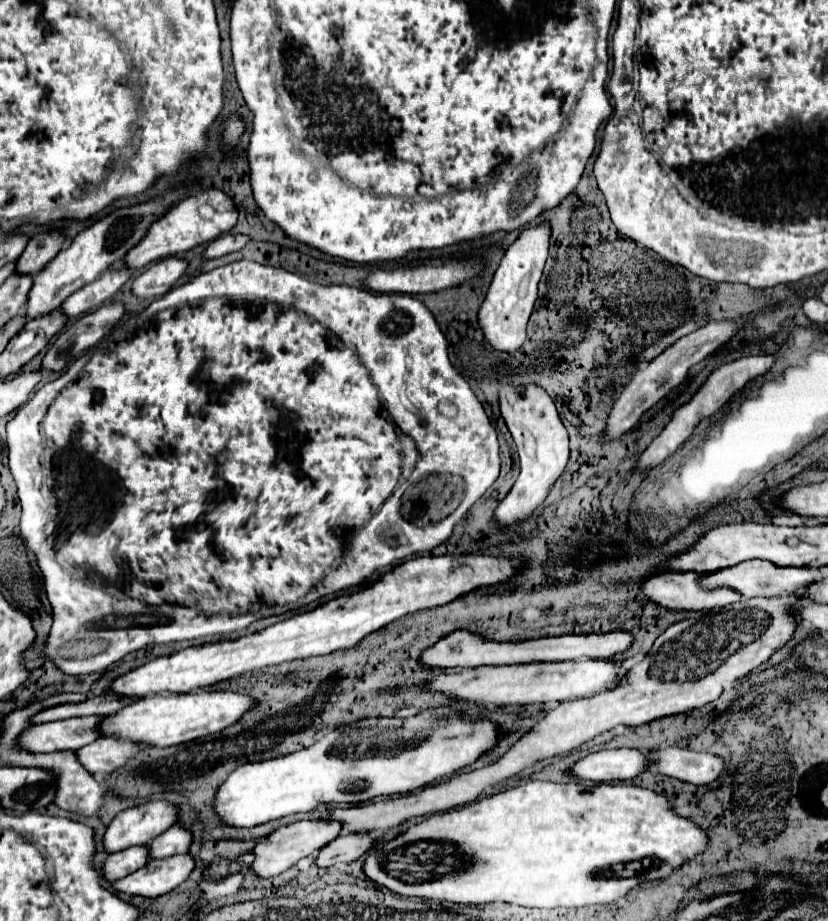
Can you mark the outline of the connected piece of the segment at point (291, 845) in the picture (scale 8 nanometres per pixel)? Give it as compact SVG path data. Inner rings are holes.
M307 819L307 821L297 821L291 825L279 827L277 831L273 831L269 835L269 843L257 843L255 845L255 849L253 849L255 861L251 867L261 877L279 875L285 869L289 869L291 865L295 865L299 859L309 857L309 855L315 857L323 847L327 847L339 835L343 835L343 825L339 821L333 821L333 819Z

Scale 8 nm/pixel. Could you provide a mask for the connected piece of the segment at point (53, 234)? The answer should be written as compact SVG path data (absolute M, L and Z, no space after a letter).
M47 231L35 235L17 259L17 273L39 273L61 251L63 241L65 235L61 231Z

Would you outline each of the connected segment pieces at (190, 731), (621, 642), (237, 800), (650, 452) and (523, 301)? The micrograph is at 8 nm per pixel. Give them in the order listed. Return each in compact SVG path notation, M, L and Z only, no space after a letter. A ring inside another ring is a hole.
M201 691L201 693L143 697L137 699L133 705L123 707L115 715L107 717L103 723L103 731L111 737L137 739L155 747L171 747L219 733L241 721L241 717L253 711L257 705L259 701L255 697L233 691Z
M457 629L445 635L435 645L421 653L419 663L431 669L451 669L451 667L479 667L479 665L509 665L509 663L531 663L531 661L575 661L575 659L617 659L633 645L633 633L629 631L609 631L597 635L561 635L543 637L529 641L493 641L479 633Z
M439 707L439 709L431 709L431 711L425 711L423 715L419 717L411 717L411 719L387 719L387 717L379 717L379 719L367 719L367 721L361 721L353 727L341 727L339 731L331 731L329 735L325 735L321 741L317 741L313 747L309 749L301 749L301 751L295 751L295 753L289 753L289 755L283 755L283 757L277 757L277 759L269 759L269 761L259 761L259 763L245 763L241 767L237 767L229 777L227 781L221 785L221 791L217 791L217 799L215 799L215 811L217 815L221 817L223 823L227 825L235 825L235 827L255 827L255 825L261 825L261 823L267 823L267 821L273 821L273 819L281 819L281 817L287 817L287 815L295 815L295 813L309 813L311 809L315 809L319 803L363 803L363 801L369 801L373 797L379 797L379 795L395 795L395 793L411 793L431 781L435 781L437 777L443 777L447 773L453 773L465 765L471 765L473 761L477 761L485 751L489 751L497 741L497 731L495 727L489 723L489 721L479 721L479 723L469 723L469 721L463 721L461 715L457 713L449 713L447 707Z
M749 355L749 357L743 357L743 359L737 359L737 361L733 361L733 363L727 363L727 365L721 365L717 371L713 371L711 373L711 377L707 379L707 383L695 393L695 397L689 401L689 403L685 403L683 407L679 407L675 413L673 413L673 417L671 417L671 421L667 423L667 427L661 431L661 435L659 437L655 437L653 439L653 443L645 449L645 453L639 457L639 461L637 461L637 471L641 471L641 473L647 473L647 471L653 471L655 467L659 467L665 459L669 459L689 437L691 437L691 433L693 433L693 429L697 427L697 423L701 421L701 419L705 419L705 417L711 417L713 413L717 413L737 391L741 391L751 379L755 379L755 377L761 377L761 375L765 375L771 367L773 367L773 363L775 363L775 355Z
M541 223L521 231L521 235L505 251L487 297L479 309L479 325L497 351L519 351L525 341L525 325L537 299L537 285L543 275L547 249L551 239L551 225Z

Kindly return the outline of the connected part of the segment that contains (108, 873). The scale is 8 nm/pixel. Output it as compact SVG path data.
M149 845L129 847L119 853L111 853L103 865L105 879L109 879L109 881L123 879L123 877L131 875L133 871L137 871L139 867L145 867L145 863L149 863Z

